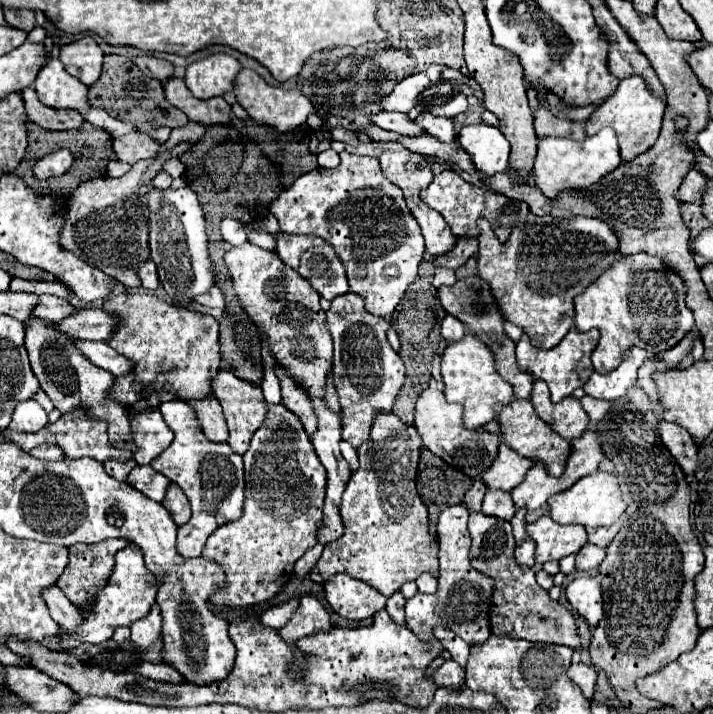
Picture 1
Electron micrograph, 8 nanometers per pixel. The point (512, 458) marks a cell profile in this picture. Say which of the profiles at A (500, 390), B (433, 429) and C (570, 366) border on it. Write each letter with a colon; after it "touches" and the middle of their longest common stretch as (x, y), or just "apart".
A: apart
B: touches (493, 461)
C: apart

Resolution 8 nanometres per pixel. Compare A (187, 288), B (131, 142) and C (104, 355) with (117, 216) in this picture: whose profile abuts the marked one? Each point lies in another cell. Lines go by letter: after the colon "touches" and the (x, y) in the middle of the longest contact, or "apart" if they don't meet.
A: touches (148, 223)
B: touches (148, 158)
C: apart

